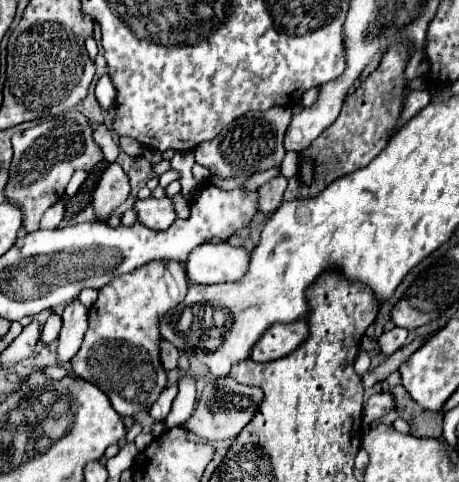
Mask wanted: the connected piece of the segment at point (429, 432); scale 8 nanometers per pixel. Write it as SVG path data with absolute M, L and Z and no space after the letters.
M423 411L413 417L411 433L417 437L435 437L439 439L443 433L443 415L439 411Z

